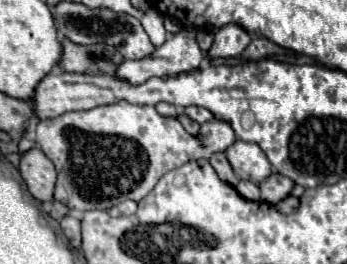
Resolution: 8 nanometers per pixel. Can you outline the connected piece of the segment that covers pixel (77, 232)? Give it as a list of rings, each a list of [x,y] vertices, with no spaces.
[[[65,216],[61,220],[61,228],[63,228],[63,234],[67,236],[67,240],[71,242],[73,248],[81,248],[81,222],[73,216]]]

